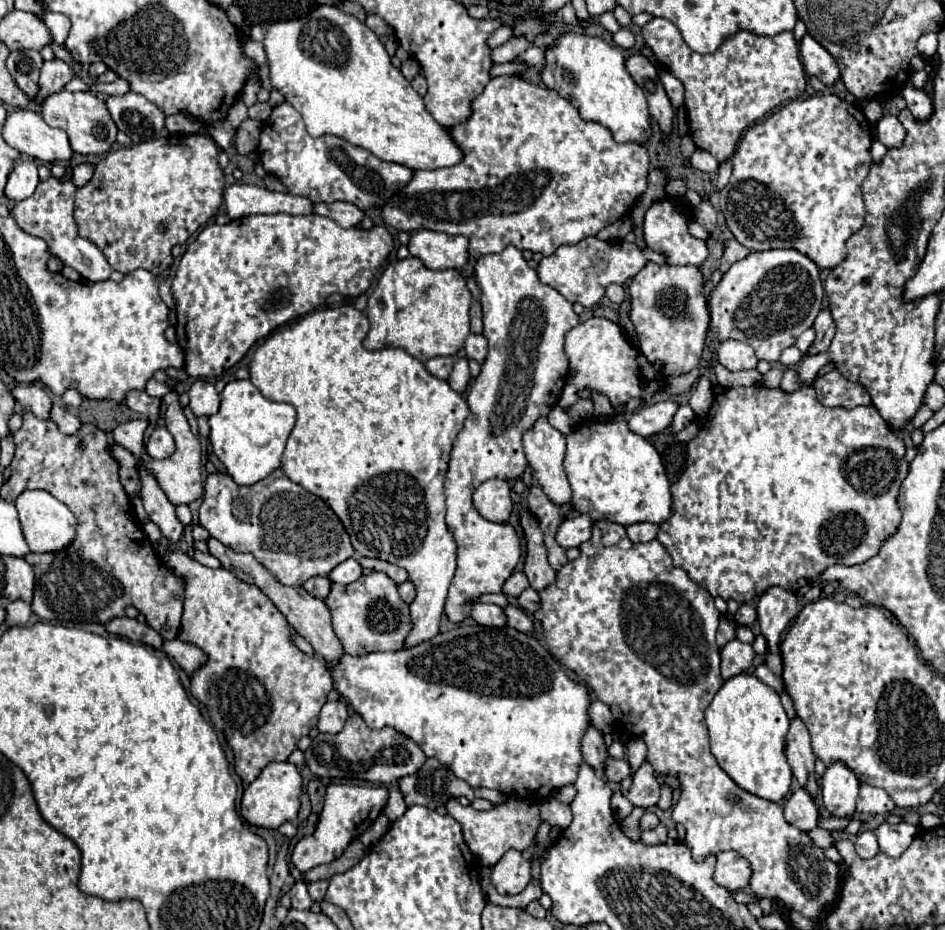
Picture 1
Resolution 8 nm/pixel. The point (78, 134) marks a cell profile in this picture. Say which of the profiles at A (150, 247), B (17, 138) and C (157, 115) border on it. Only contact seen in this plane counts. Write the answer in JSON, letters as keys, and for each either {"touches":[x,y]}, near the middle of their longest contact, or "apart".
{"A":{"touches":[107,152]},"B":{"touches":[58,128]},"C":{"touches":[111,116]}}

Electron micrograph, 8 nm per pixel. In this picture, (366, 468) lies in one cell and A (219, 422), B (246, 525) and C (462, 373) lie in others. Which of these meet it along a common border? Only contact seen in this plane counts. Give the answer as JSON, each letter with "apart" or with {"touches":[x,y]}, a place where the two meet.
{"A":{"touches":[278,401]},"B":{"touches":[326,504]},"C":{"touches":[454,390]}}

